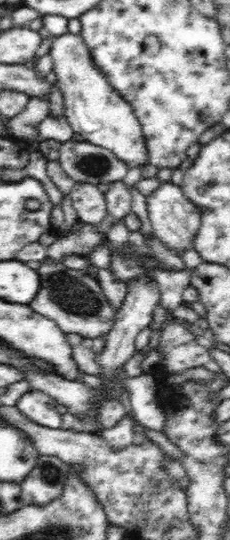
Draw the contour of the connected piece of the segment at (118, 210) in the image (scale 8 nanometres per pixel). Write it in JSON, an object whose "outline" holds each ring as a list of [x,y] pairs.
{"outline":[[[123,181],[110,183],[109,189],[104,192],[106,200],[107,214],[98,224],[97,230],[105,234],[109,227],[117,221],[131,213],[131,191],[127,189],[127,185]]]}

